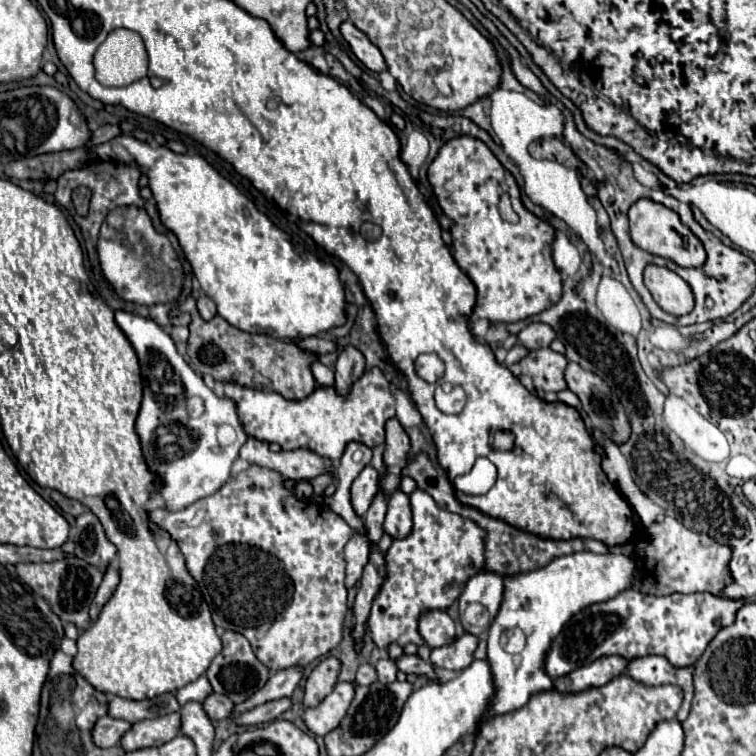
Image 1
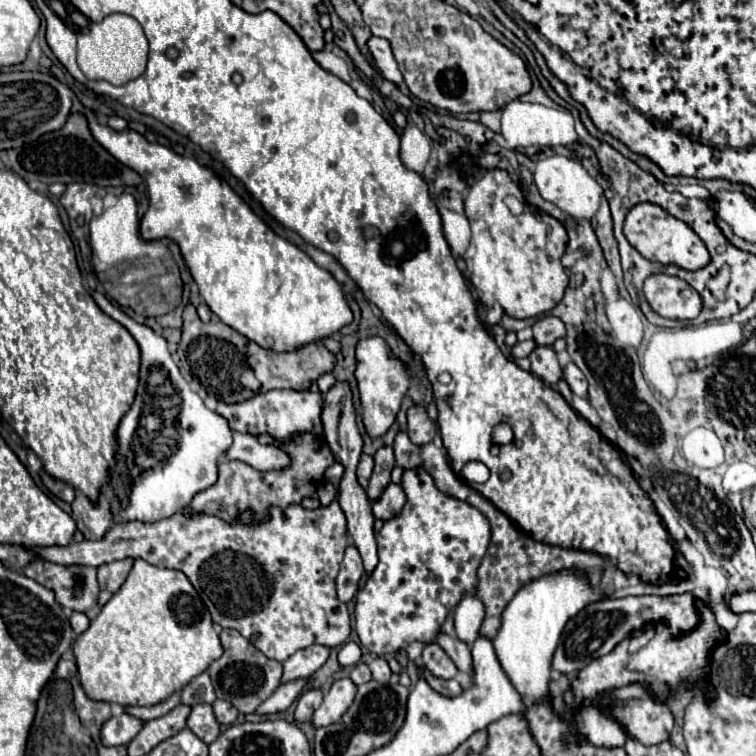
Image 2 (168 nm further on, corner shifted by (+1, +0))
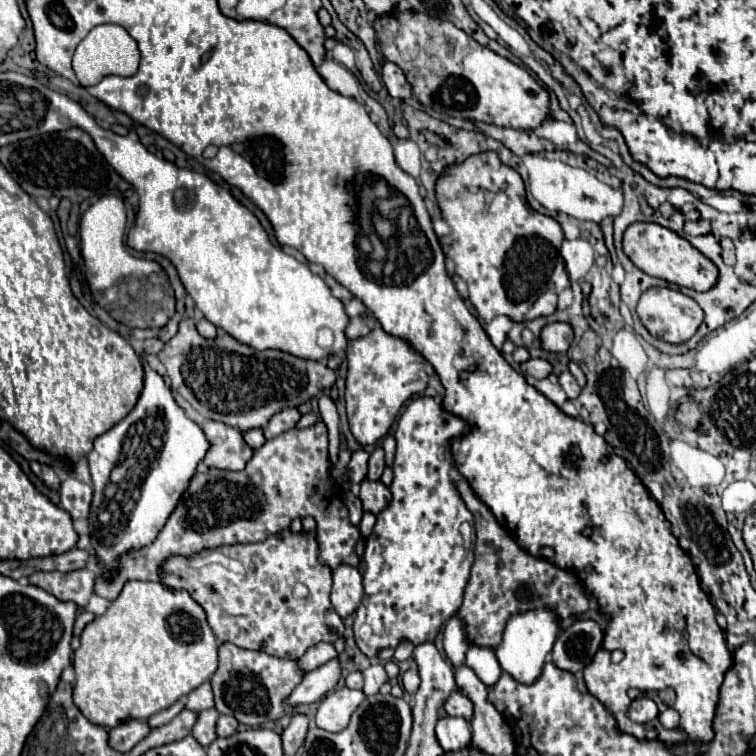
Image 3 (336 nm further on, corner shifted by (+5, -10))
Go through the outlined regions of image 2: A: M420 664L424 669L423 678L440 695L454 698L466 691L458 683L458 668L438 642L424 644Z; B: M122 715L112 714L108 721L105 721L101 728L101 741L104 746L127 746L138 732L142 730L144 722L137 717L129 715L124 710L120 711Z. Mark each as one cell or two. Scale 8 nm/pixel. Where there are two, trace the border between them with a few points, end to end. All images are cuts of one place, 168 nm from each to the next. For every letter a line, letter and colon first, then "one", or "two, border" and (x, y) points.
A: two, border (424, 670), (428, 670), (439, 678), (457, 677)
B: one

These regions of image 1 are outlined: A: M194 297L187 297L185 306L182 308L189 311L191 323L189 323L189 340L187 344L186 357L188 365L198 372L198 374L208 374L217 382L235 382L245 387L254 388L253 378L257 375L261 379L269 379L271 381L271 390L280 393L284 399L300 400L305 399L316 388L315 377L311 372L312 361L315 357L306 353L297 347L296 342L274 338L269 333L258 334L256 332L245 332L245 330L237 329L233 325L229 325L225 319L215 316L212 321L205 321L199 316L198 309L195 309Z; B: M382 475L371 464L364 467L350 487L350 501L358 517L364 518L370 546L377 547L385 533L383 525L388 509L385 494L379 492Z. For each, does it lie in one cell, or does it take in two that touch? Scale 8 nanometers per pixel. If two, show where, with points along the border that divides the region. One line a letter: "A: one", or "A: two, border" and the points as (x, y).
A: one
B: two, border (378, 491), (369, 503), (364, 517)

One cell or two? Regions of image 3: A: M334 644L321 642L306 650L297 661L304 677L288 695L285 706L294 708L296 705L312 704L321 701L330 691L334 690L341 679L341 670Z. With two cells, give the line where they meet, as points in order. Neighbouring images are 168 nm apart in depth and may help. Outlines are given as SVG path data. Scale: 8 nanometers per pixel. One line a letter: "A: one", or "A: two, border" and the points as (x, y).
A: two, border (336, 658), (334, 657), (304, 674)

